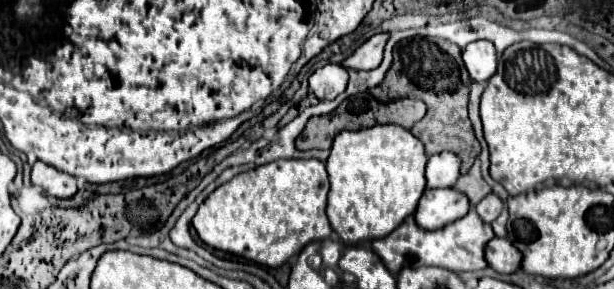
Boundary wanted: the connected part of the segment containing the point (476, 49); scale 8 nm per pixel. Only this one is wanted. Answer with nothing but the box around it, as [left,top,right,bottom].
[463,41,497,83]

